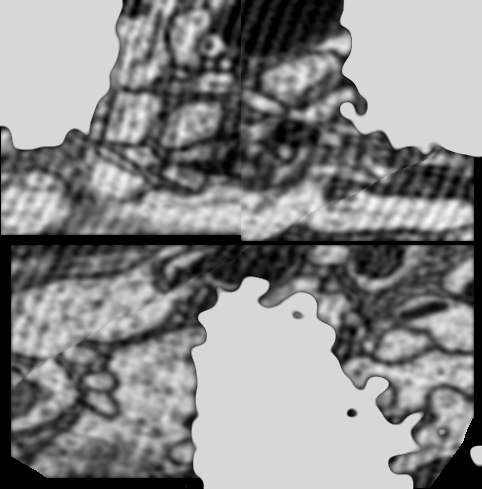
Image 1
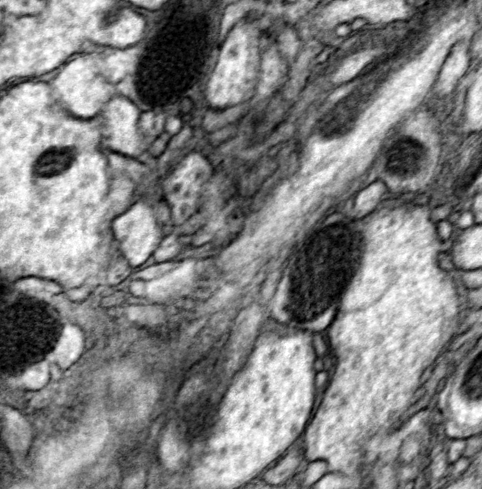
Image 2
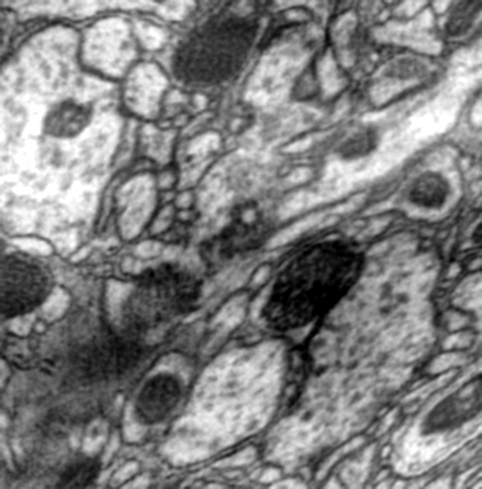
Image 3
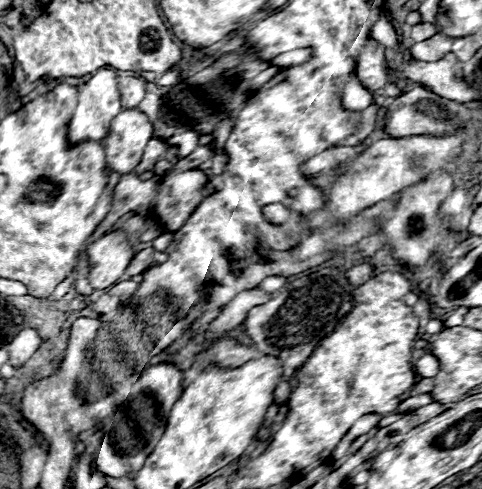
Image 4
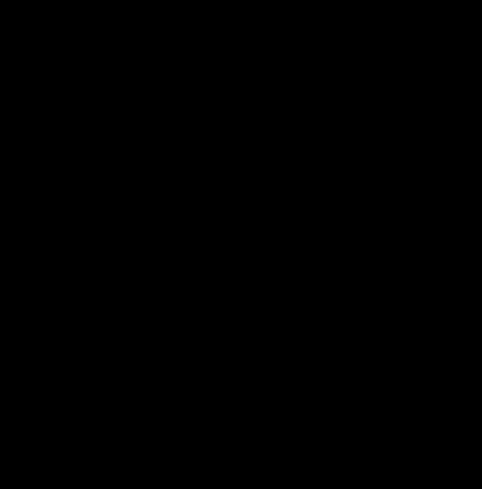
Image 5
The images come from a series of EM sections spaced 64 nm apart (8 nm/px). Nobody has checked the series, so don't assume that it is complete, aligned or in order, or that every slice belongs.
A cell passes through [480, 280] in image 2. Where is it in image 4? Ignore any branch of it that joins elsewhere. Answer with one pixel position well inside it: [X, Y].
[428, 366]

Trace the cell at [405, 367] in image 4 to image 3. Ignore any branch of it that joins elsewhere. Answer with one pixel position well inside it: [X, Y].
[376, 340]

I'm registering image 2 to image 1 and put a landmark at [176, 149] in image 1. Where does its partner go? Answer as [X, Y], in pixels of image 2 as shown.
[193, 216]

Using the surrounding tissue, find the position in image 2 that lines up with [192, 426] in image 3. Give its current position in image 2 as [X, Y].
[233, 441]

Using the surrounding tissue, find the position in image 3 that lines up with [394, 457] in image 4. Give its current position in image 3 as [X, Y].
[409, 427]

